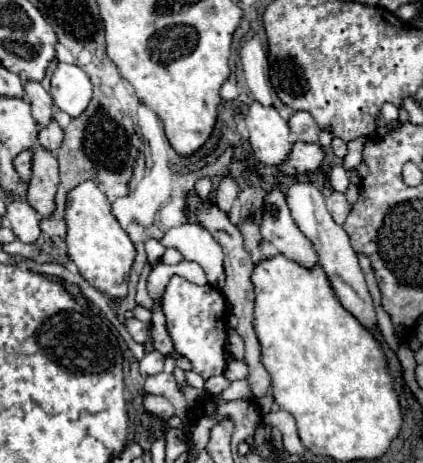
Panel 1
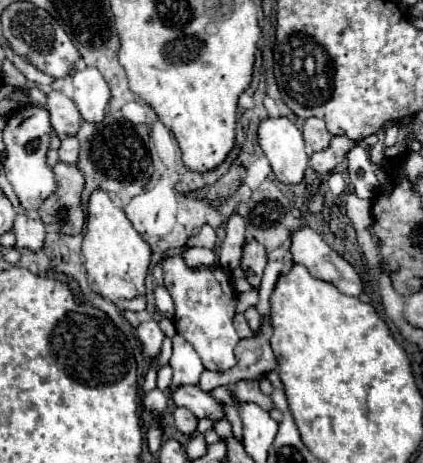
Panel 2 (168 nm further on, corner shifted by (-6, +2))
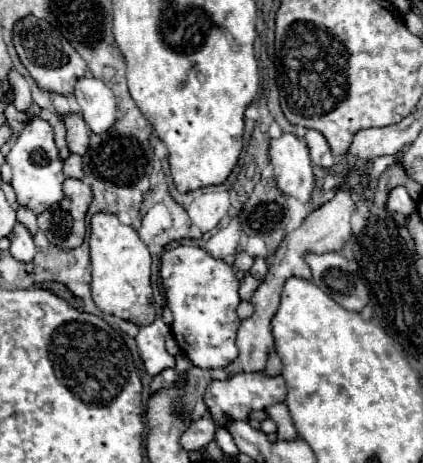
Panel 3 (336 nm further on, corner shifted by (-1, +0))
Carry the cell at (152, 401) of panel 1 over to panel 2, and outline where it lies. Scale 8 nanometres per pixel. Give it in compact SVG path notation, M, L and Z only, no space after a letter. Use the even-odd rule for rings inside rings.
M178 407L174 411L174 419L176 419L176 429L180 433L184 433L184 435L192 435L196 431L196 427L198 427L198 419L188 409Z

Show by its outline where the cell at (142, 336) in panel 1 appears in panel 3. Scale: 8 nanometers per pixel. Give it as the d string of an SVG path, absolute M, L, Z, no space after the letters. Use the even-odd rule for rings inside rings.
M157 317L147 327L139 327L139 333L137 333L135 341L137 341L141 359L143 359L149 375L157 375L165 367L173 367L175 359L165 351L165 339L169 335L171 335L169 325L161 317Z

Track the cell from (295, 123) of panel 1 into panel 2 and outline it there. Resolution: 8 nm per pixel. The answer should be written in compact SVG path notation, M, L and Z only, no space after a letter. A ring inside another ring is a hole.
M316 117L306 119L302 133L304 133L304 141L310 145L312 151L326 149L326 145L330 145L330 139L332 139L332 135L326 129L326 123L322 119L316 119Z

